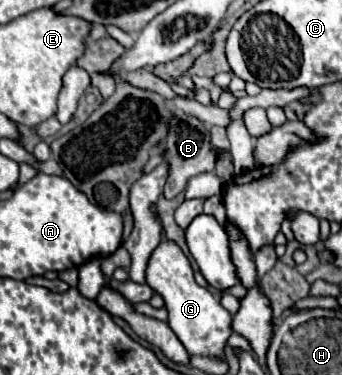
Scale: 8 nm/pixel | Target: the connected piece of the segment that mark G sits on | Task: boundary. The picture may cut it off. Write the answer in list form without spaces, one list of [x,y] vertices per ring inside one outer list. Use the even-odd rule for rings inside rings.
[[[163,240],[153,254],[149,256],[145,282],[165,300],[165,308],[169,312],[169,326],[185,346],[189,354],[199,356],[223,356],[225,340],[229,338],[231,330],[231,314],[217,302],[217,298],[203,286],[195,282],[193,268],[181,248],[171,242]]]

